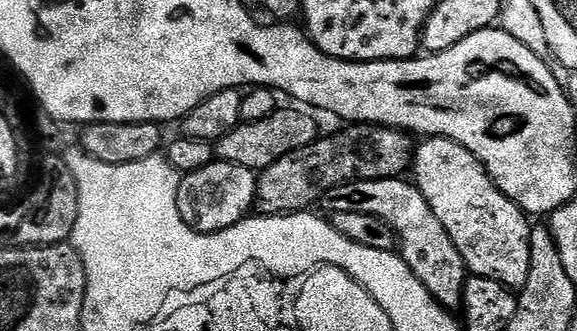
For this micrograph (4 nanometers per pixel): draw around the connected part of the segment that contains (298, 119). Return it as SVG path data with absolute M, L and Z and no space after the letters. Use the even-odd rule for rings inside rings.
M279 108L263 120L242 122L231 132L227 132L227 136L223 136L217 141L215 144L216 157L222 162L239 164L248 170L260 172L266 170L271 164L275 164L275 160L279 160L299 148L307 148L319 137L317 122L312 118L312 116L314 117L312 113L301 108L293 109L297 110Z

